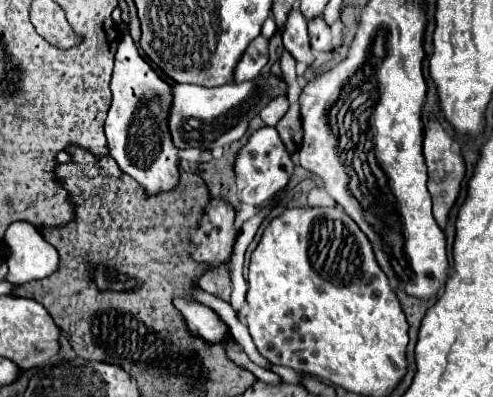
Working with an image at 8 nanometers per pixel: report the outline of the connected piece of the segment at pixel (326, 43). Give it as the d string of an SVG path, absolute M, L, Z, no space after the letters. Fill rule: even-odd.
M324 16L308 20L308 34L310 34L310 46L316 52L330 52L330 48L334 48L334 38Z

